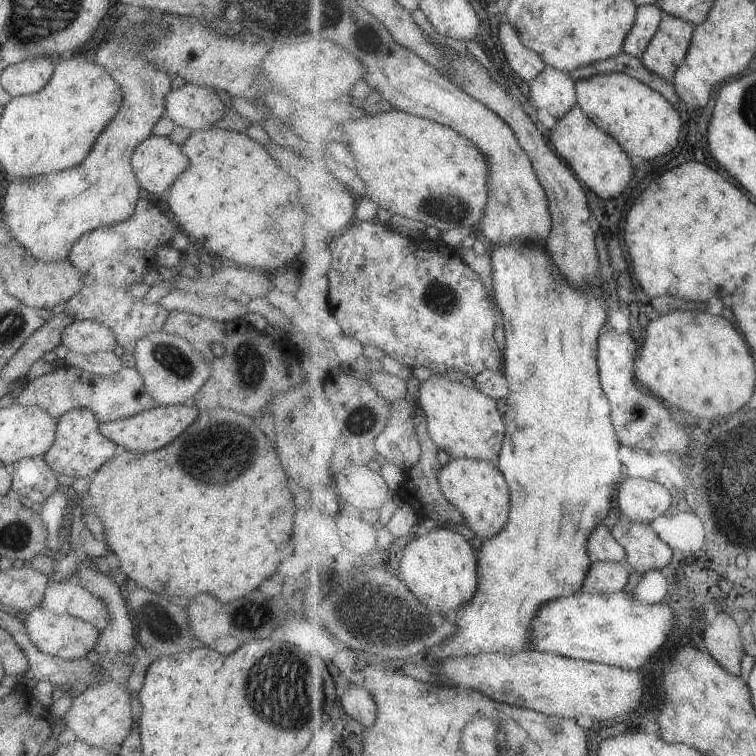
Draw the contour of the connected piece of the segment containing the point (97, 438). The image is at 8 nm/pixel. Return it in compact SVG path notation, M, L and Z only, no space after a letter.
M87 408L72 409L60 416L57 419L56 440L43 456L48 466L58 475L66 474L75 479L94 474L105 462L115 456L117 446L100 432L99 423L96 414Z

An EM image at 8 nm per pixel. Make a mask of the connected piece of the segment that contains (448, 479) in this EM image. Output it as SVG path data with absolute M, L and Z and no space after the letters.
M456 458L443 466L440 482L448 500L464 512L467 524L480 538L494 538L510 522L510 486L504 472L492 462L476 458Z

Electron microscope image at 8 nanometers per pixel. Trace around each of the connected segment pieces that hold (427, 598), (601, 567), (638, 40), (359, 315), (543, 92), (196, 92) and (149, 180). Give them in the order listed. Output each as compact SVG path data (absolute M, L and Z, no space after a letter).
M437 528L416 536L406 546L400 571L420 602L424 602L434 613L450 614L476 598L480 586L478 564L475 544L470 544L462 534L449 528Z
M595 561L583 590L590 594L617 593L628 586L630 575L620 562Z
M659 5L639 7L638 20L628 35L625 50L636 57L643 57L663 24L664 11Z
M353 222L342 233L334 234L322 239L329 249L330 253L334 252L334 266L329 270L329 277L332 278L332 309L333 321L331 328L345 332L347 335L354 336L362 340L364 344L370 346L378 346L382 350L386 350L392 358L399 360L402 364L410 367L418 368L425 366L429 368L434 374L449 375L455 372L464 372L473 380L480 376L485 370L503 370L504 369L504 352L496 338L496 331L498 324L498 314L496 314L495 296L490 290L486 290L482 276L478 274L463 257L463 254L458 248L448 246L442 240L416 240L410 236L403 236L394 228L390 228L384 223Z
M547 65L546 70L530 84L530 102L548 110L558 120L579 104L577 81L568 71Z
M190 82L168 92L165 105L165 115L171 118L176 126L193 131L210 128L225 115L227 109L218 96L218 91Z
M152 135L132 152L132 168L137 181L154 196L168 194L176 178L189 166L189 158L170 137Z

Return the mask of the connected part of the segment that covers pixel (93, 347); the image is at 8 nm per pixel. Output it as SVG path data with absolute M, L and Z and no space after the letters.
M86 319L67 325L62 332L61 344L68 350L83 355L112 354L112 350L117 345L117 338L112 330L104 324Z

